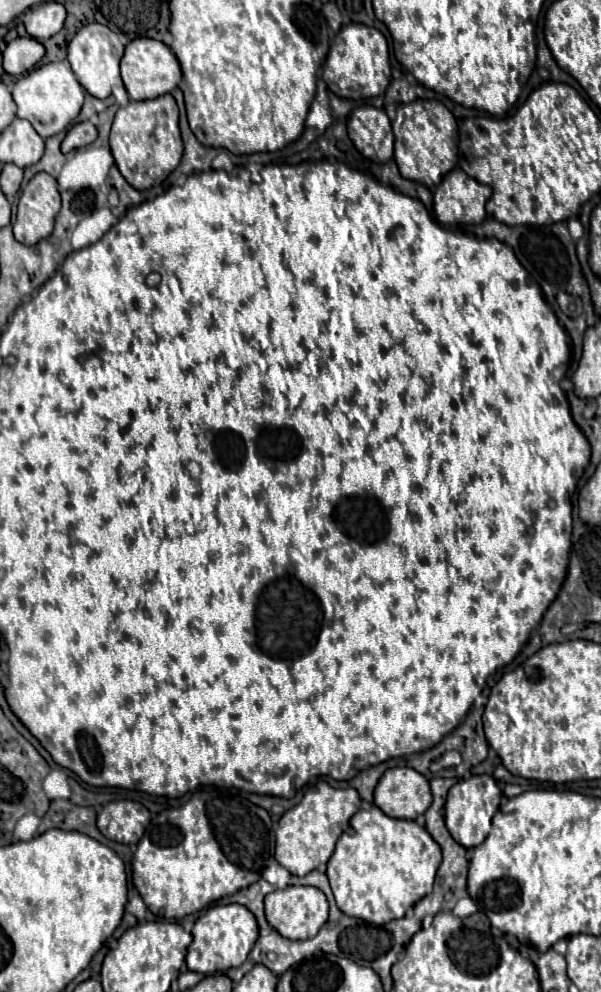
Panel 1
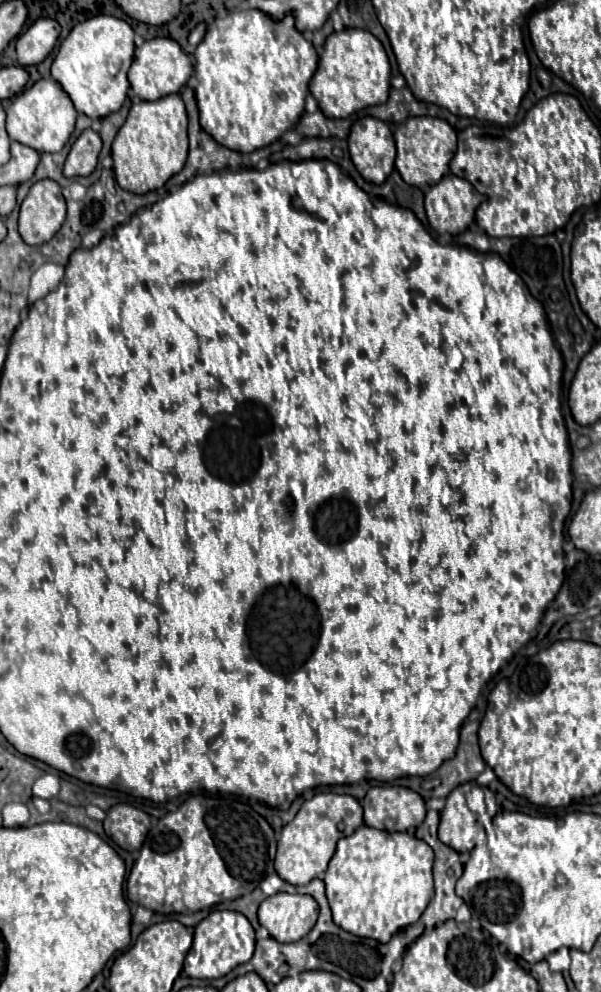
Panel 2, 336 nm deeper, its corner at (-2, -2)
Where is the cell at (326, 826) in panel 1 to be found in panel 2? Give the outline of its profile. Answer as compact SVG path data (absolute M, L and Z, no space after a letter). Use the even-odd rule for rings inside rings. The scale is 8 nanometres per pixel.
M318 793L312 799L304 801L298 815L284 825L278 839L278 853L274 867L278 875L292 885L306 885L316 877L322 877L328 861L336 851L336 843L342 837L352 835L362 825L362 807L350 795L336 793Z

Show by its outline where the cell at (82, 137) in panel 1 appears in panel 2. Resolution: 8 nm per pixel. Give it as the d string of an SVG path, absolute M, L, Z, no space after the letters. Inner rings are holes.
M86 129L72 145L68 157L66 157L66 165L64 165L64 175L68 179L72 177L86 177L96 169L98 163L98 155L102 149L102 139L96 131Z

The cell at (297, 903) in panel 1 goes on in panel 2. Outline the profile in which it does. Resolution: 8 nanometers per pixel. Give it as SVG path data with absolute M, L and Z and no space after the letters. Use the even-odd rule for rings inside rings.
M276 893L258 909L258 921L280 943L292 943L308 935L318 919L318 903L310 895Z

